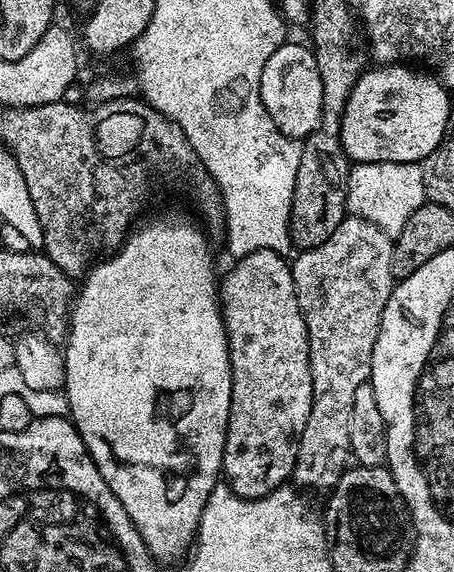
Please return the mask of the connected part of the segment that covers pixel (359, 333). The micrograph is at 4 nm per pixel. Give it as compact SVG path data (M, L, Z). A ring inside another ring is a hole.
M346 214L344 221L323 241L321 245L306 247L296 260L292 260L295 297L299 297L299 309L305 315L309 334L309 360L311 361L311 385L313 404L311 417L303 425L303 437L299 441L299 453L291 476L298 488L310 487L313 491L328 493L341 479L351 463L351 405L359 385L370 382L371 357L375 341L379 337L379 325L383 309L391 297L395 280L391 273L391 253L393 239L383 233L371 221L360 219L358 215Z

